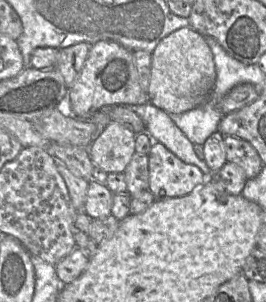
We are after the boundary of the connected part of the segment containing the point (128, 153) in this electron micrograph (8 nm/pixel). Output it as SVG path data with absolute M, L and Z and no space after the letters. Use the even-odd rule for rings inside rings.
M111 121L89 145L94 165L106 173L124 172L135 150L136 134L119 122Z

